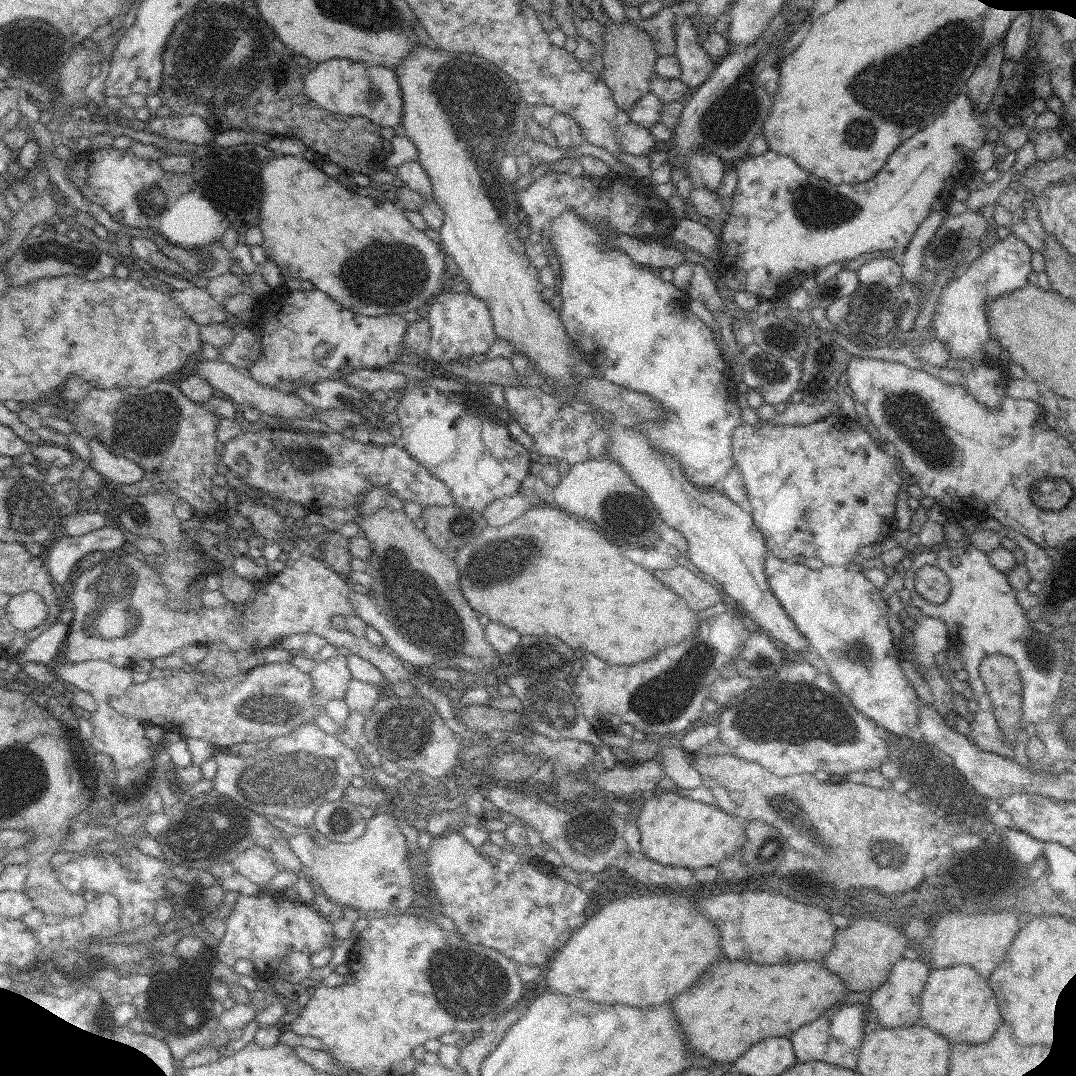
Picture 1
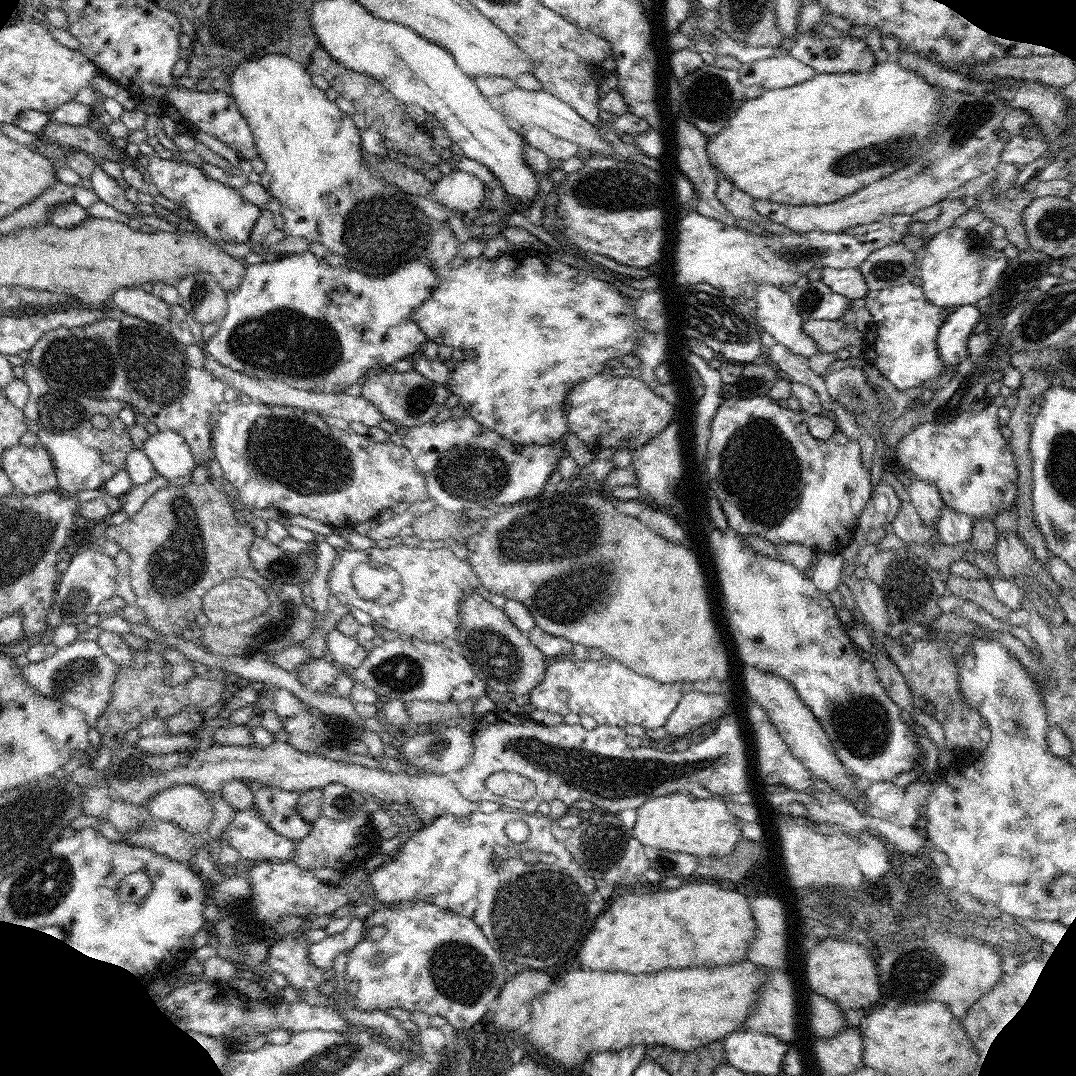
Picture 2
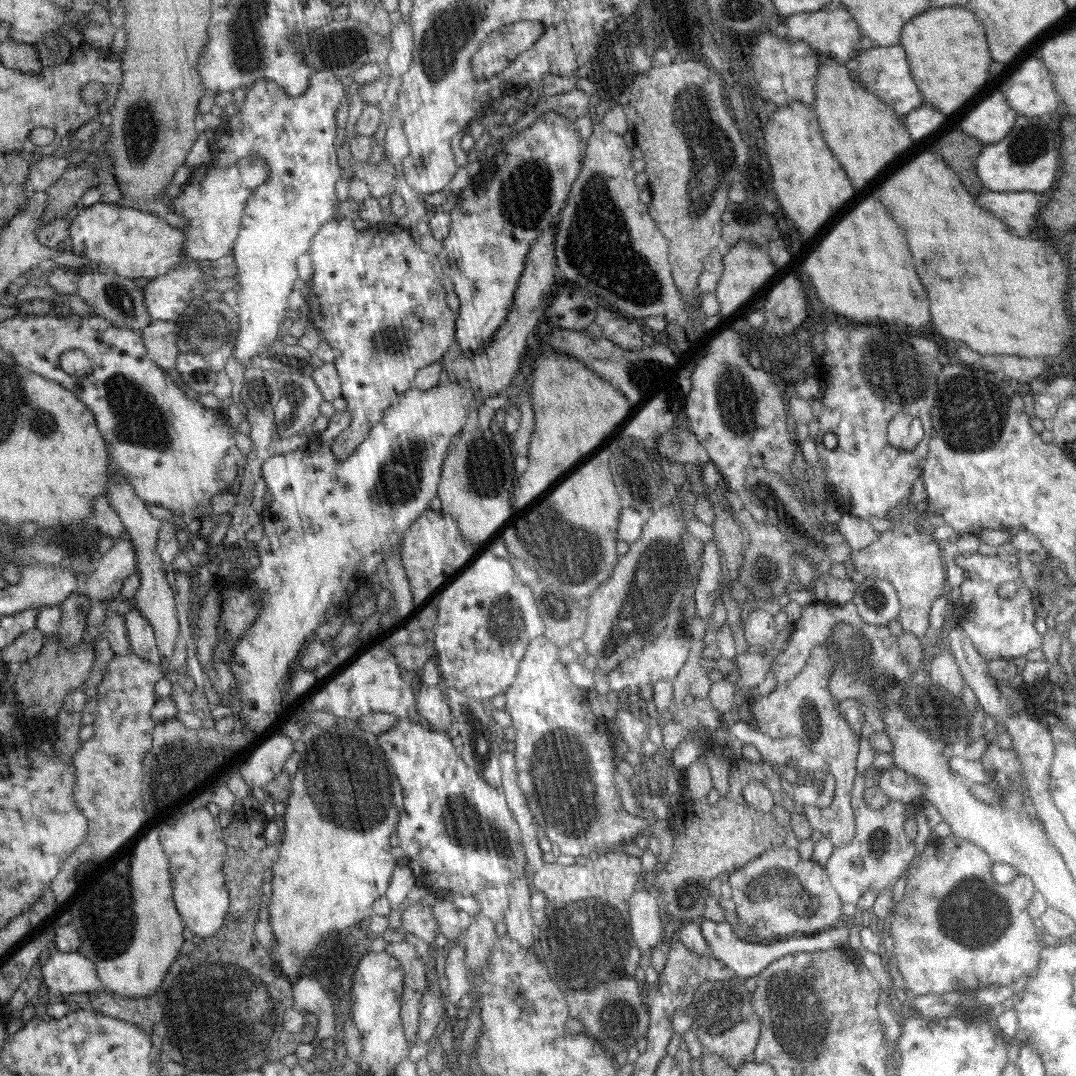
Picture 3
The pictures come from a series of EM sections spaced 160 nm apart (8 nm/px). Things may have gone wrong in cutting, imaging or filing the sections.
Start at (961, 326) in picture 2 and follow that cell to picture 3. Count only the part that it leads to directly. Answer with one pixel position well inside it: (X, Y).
(214, 203)

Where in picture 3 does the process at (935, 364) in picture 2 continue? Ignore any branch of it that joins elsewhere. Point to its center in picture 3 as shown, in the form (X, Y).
(167, 298)

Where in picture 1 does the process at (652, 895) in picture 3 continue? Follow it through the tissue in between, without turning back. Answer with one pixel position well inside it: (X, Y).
(118, 471)

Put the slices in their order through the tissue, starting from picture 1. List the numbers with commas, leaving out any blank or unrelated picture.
1, 3, 2

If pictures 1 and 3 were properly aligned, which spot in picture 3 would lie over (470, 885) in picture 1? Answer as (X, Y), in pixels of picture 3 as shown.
(876, 451)

